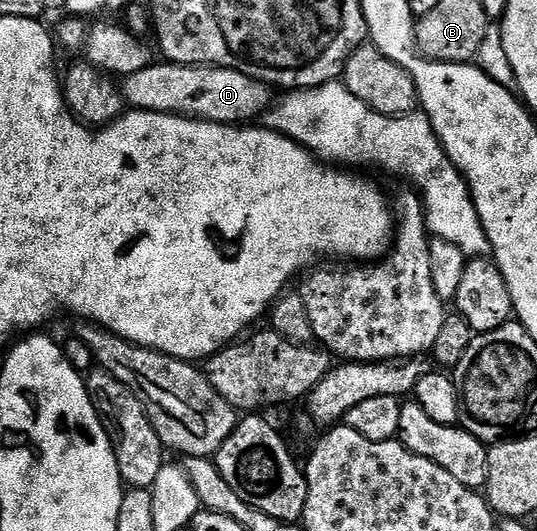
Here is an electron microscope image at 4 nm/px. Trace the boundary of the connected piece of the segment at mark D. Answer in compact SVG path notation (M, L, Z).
M164 61L163 66L153 64L136 74L128 74L122 79L121 89L128 107L136 110L152 110L162 114L181 114L185 118L200 118L202 122L226 122L247 124L258 116L266 115L272 105L272 87L240 70L224 66L182 66L176 62Z

